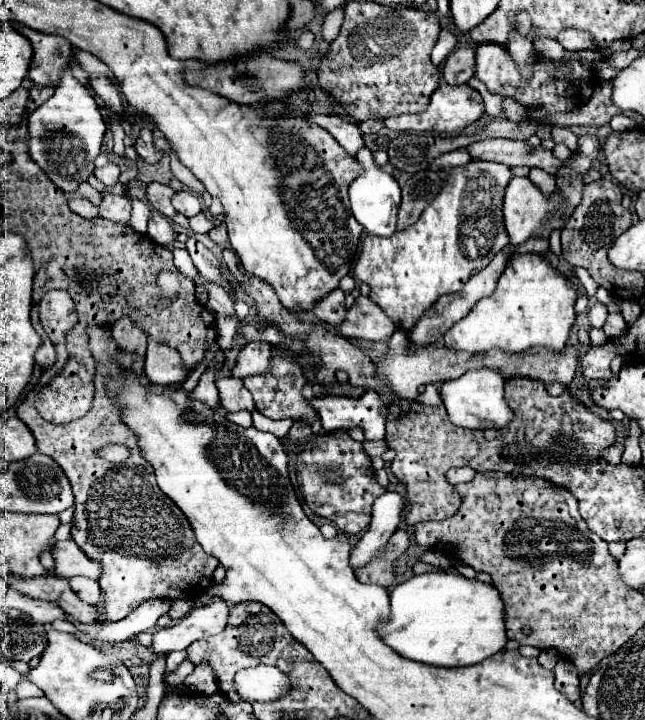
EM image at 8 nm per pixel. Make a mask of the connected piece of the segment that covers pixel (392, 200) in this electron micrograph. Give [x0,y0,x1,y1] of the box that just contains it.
[350,146,400,237]

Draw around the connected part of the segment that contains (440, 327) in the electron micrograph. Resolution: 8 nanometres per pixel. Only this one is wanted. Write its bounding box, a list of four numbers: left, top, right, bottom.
[408,237,548,345]

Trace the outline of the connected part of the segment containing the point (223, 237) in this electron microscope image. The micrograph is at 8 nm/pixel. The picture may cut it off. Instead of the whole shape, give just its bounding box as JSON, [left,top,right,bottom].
[208,223,228,249]

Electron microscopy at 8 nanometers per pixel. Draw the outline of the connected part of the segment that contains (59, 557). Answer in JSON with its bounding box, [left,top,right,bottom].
[52,541,102,579]

